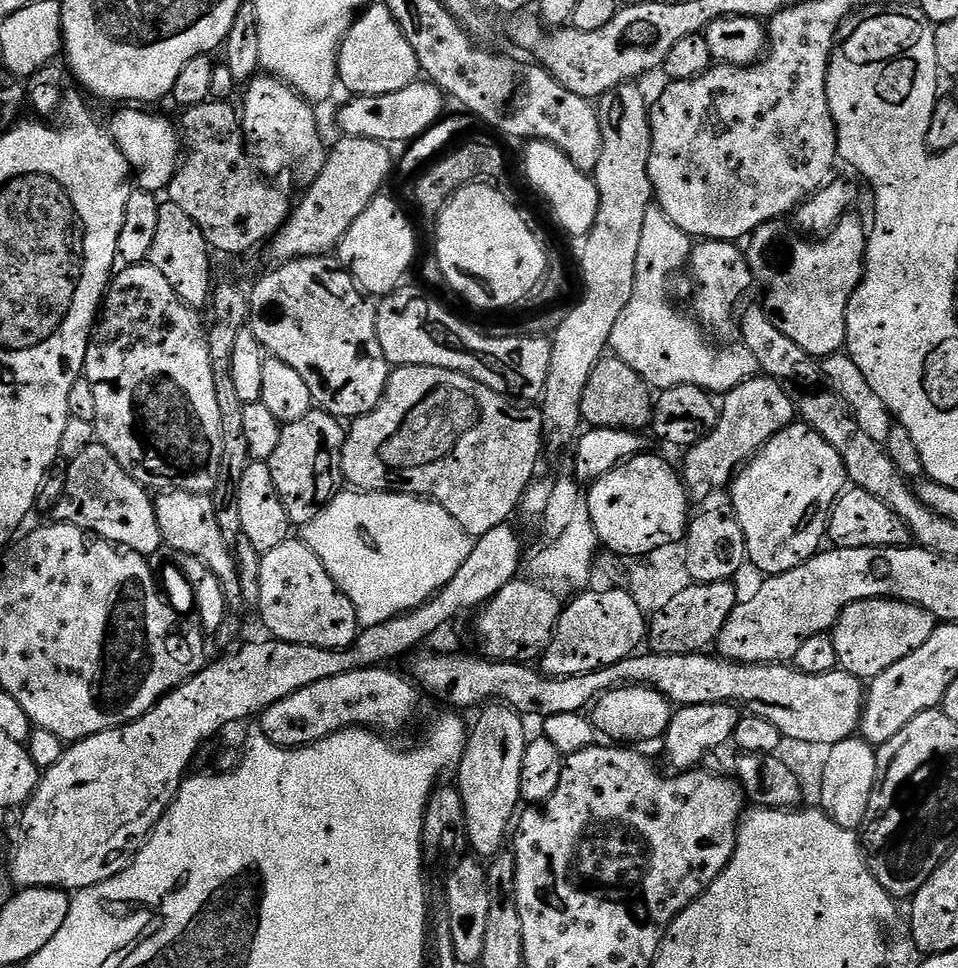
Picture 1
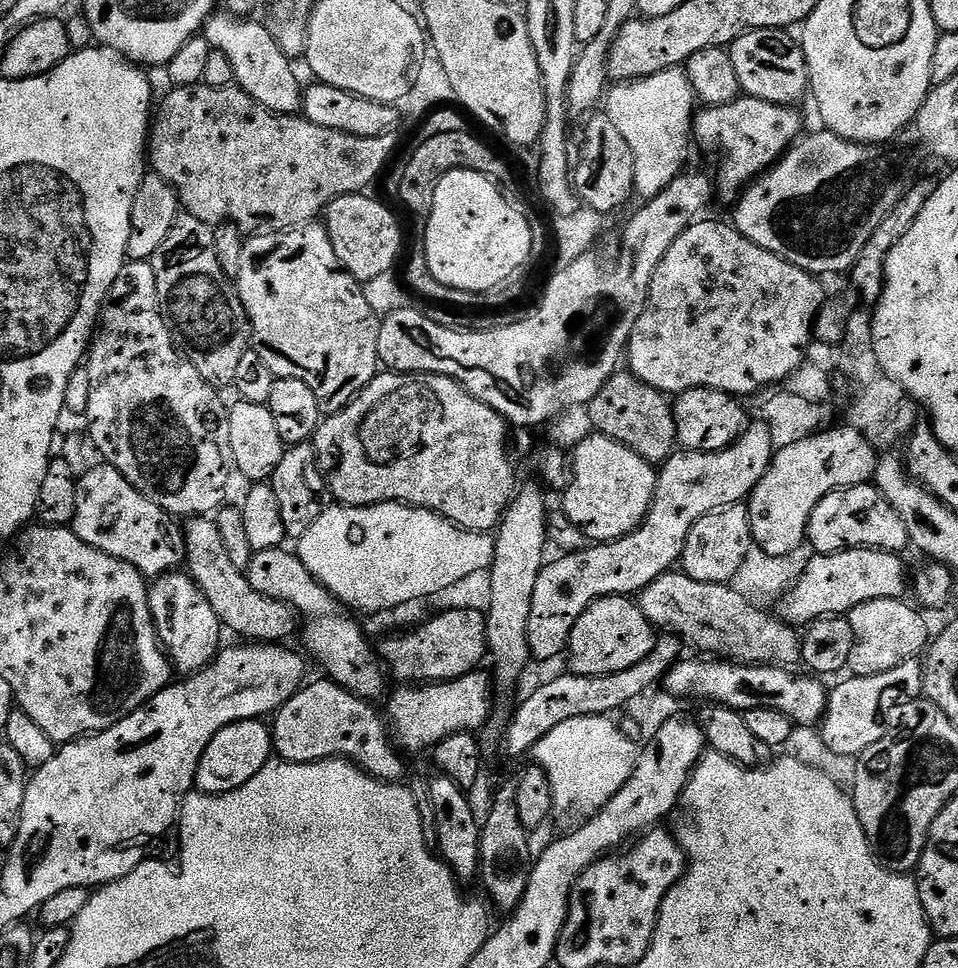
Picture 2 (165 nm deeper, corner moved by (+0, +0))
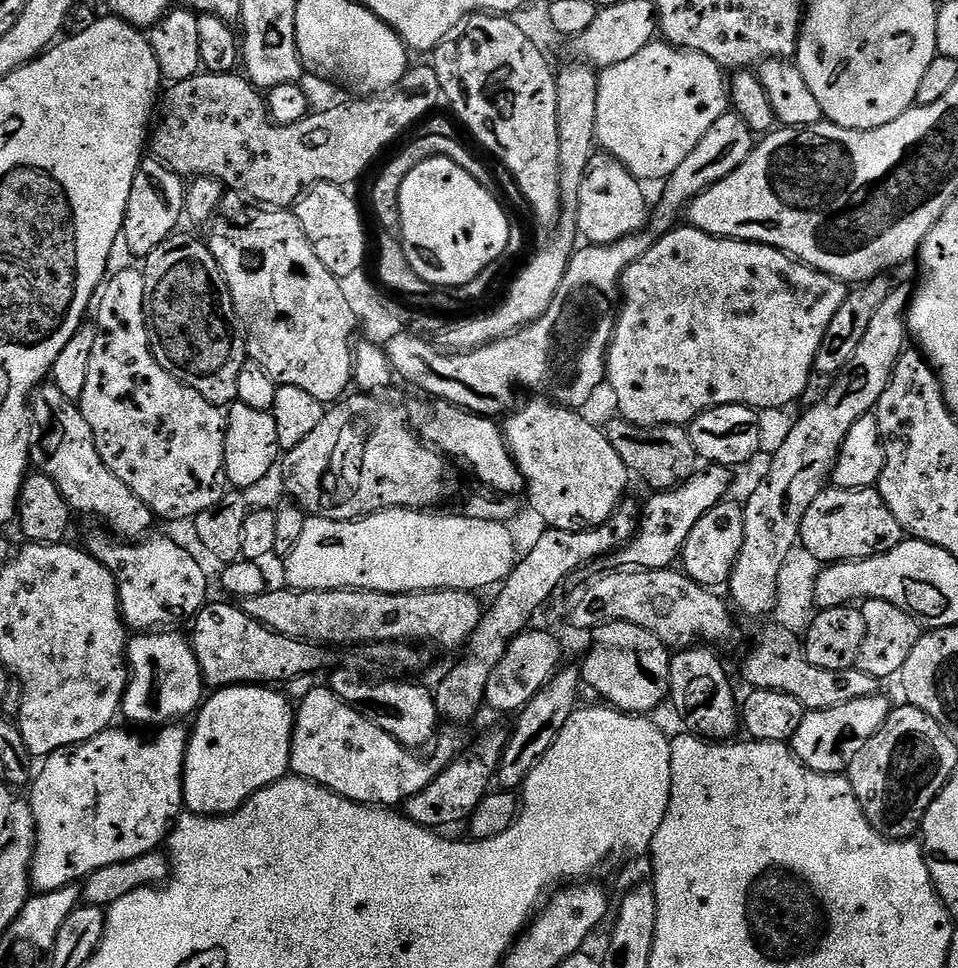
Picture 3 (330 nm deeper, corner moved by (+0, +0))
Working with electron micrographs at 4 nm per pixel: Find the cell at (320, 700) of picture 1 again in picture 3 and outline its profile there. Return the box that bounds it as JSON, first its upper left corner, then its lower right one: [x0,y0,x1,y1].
[290,687,460,808]

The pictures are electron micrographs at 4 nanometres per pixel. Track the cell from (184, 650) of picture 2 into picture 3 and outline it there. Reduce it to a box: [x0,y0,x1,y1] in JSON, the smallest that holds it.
[122,630,206,726]

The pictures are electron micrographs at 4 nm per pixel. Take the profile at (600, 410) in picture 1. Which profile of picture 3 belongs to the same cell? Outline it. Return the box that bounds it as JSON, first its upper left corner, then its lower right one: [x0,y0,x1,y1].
[606,418,698,493]

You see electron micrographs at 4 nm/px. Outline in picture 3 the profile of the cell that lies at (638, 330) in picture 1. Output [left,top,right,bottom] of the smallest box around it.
[596,42,730,182]

